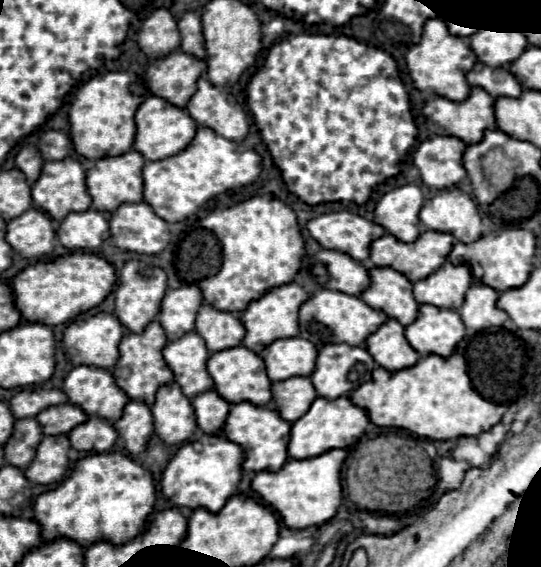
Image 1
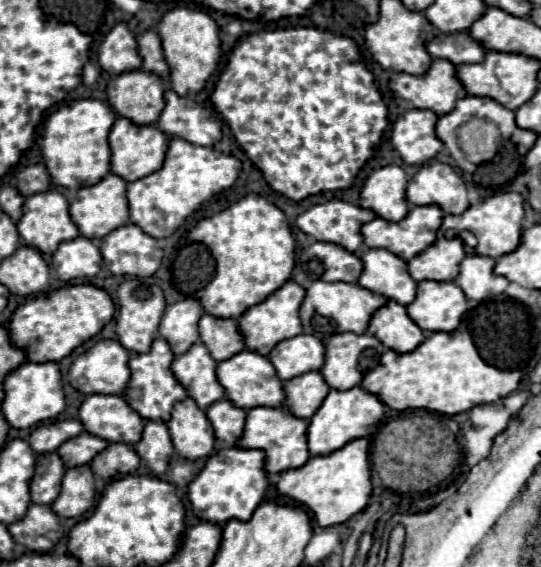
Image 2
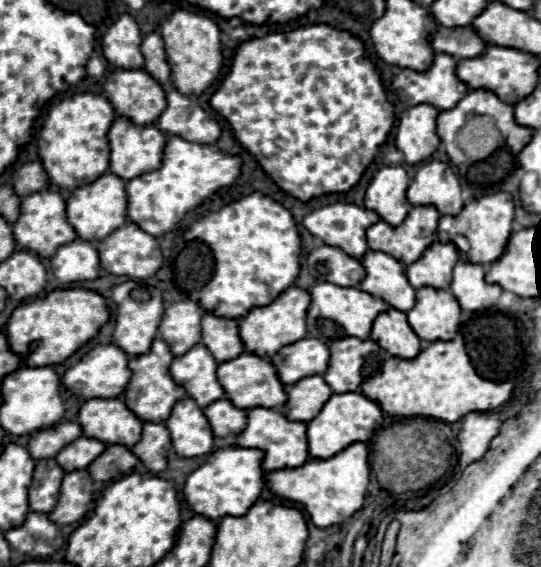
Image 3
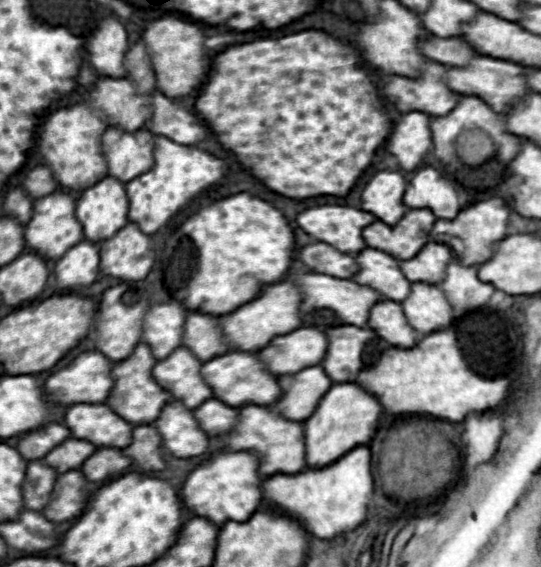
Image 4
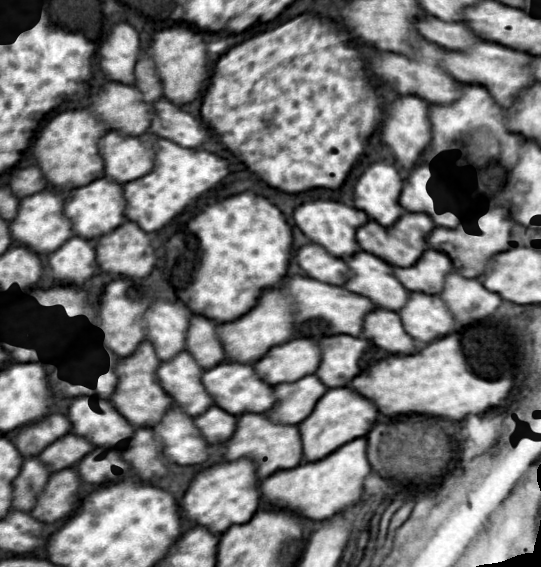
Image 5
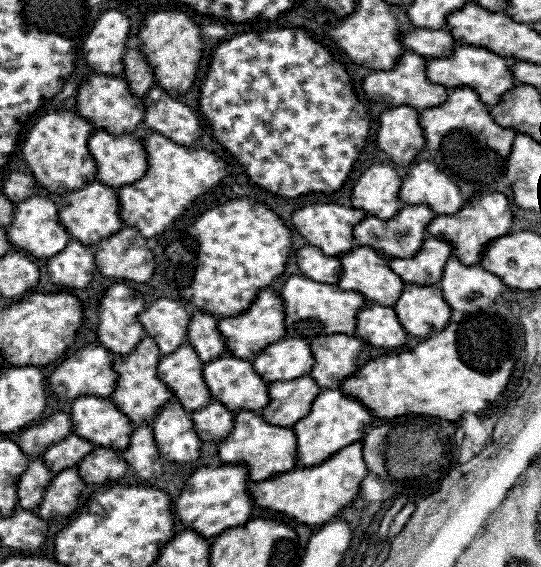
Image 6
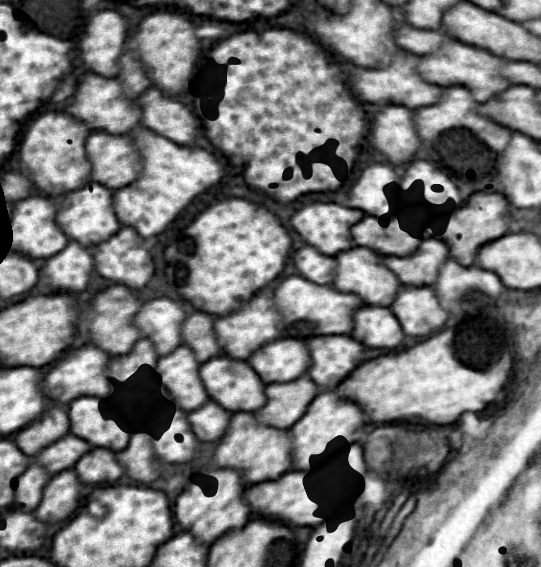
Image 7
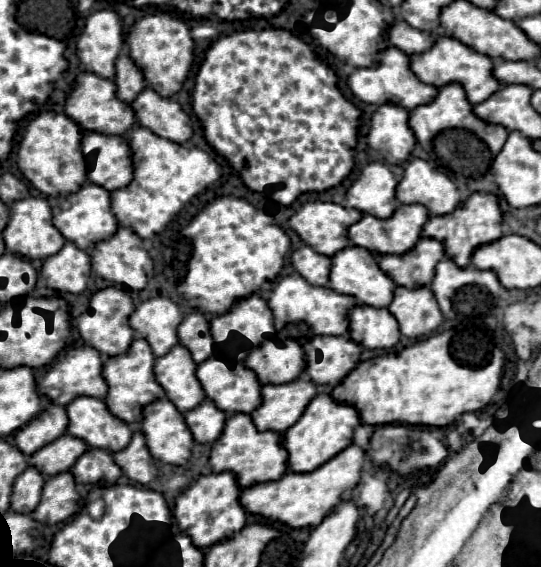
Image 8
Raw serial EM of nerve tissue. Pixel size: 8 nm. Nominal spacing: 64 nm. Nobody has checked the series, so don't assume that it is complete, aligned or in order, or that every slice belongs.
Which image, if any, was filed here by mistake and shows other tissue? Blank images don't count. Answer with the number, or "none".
none

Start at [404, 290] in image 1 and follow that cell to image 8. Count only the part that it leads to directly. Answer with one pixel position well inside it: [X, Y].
[355, 272]

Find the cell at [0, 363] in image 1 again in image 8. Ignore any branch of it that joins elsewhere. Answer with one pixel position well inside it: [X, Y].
[13, 402]

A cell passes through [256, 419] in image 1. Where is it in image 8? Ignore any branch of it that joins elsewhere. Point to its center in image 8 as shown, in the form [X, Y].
[255, 457]

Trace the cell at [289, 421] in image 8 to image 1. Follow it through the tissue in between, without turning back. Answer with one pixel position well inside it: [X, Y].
[292, 399]

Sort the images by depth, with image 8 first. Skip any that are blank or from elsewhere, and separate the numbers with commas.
8, 7, 6, 5, 4, 3, 2, 1

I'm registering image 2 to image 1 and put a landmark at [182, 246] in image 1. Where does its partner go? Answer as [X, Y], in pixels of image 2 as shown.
[177, 260]

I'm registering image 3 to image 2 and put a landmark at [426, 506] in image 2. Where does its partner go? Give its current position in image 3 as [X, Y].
[420, 507]

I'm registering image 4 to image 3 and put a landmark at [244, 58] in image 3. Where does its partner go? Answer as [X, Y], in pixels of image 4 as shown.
[233, 63]

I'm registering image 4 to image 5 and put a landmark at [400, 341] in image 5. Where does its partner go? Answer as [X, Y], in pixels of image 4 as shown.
[399, 333]

